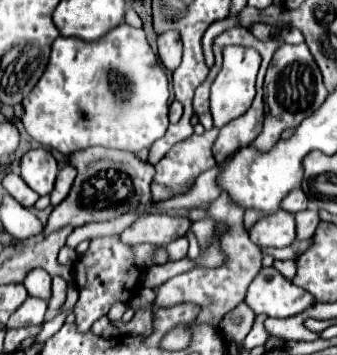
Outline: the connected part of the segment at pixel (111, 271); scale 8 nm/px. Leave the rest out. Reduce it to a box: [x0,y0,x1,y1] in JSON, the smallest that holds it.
[73,235,139,333]

